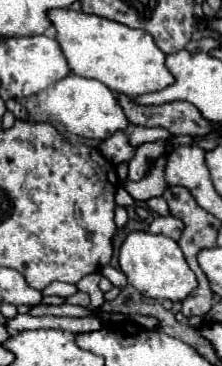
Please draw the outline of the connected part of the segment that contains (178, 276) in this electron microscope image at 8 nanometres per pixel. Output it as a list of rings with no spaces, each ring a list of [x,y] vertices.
[[[142,231],[130,233],[120,247],[120,269],[126,273],[128,283],[132,287],[136,287],[142,295],[152,299],[184,301],[198,287],[198,279],[194,271],[188,267],[180,245],[166,235],[154,235]]]

